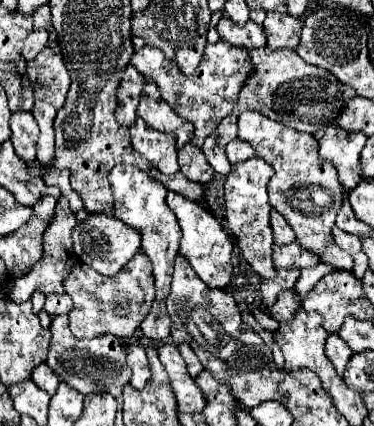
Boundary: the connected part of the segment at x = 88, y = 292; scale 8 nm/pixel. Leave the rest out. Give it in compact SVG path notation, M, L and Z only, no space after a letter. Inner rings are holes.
M138 251L130 263L124 265L120 273L114 277L104 277L88 265L76 265L70 277L64 281L66 293L72 297L74 307L68 313L70 329L78 339L92 339L102 335L116 337L132 337L140 327L142 319L150 313L154 301L154 275L152 263L146 253Z

